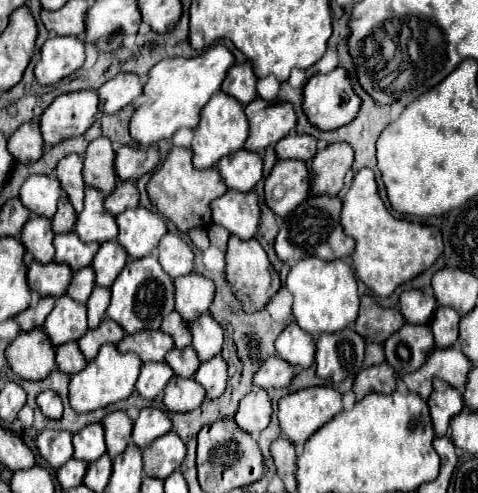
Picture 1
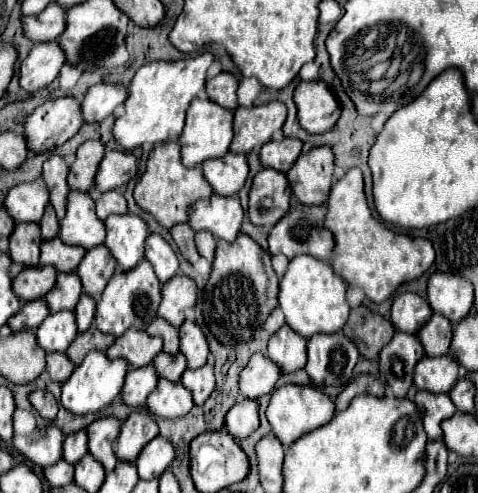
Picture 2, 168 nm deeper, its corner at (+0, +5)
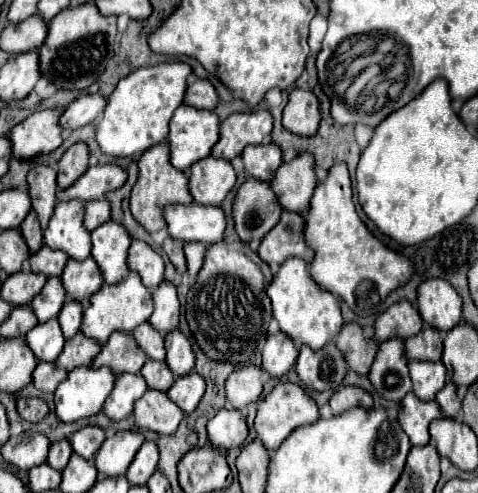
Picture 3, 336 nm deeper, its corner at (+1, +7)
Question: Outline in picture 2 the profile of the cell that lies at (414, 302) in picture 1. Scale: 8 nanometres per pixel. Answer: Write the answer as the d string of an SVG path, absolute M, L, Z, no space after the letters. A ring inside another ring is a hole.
M401 293L393 301L389 319L397 331L417 333L427 323L429 317L431 307L427 299L421 299L417 293Z

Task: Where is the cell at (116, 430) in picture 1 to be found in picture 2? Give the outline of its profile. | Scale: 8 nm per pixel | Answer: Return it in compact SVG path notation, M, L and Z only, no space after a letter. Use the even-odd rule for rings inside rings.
M101 417L87 427L89 453L103 463L105 471L111 471L117 463L113 445L119 437L119 427L121 427L121 419L117 417Z

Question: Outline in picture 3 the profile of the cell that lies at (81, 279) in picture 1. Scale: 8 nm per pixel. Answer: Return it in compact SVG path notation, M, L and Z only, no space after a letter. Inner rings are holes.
M48 277L44 289L32 299L30 309L38 317L38 323L50 321L50 317L58 317L62 305L66 301L66 291L58 277Z

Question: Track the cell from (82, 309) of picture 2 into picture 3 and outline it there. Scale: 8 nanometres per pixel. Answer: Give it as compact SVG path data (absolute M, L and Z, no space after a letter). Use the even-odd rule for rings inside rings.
M68 299L58 315L58 323L60 323L60 329L66 339L74 337L80 329L80 323L82 323L82 305L78 301Z

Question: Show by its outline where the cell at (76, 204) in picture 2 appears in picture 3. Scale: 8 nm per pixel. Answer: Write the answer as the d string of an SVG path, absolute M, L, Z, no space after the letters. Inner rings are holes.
M78 199L62 201L50 217L48 229L44 231L44 245L56 251L64 251L70 259L84 261L90 257L90 233L82 225L84 203Z

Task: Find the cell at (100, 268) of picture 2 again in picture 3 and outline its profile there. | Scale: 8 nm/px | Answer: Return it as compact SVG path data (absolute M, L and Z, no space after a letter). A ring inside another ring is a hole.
M92 257L86 261L74 261L68 259L64 273L60 275L62 287L66 289L66 295L74 301L86 301L92 293L96 293L102 287L102 273L98 271L98 265Z

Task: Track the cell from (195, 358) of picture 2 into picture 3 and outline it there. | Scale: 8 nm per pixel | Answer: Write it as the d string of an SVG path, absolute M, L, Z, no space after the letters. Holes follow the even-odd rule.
M174 329L164 337L164 345L166 345L166 365L170 367L174 377L188 375L194 367L194 351L190 341L178 329Z

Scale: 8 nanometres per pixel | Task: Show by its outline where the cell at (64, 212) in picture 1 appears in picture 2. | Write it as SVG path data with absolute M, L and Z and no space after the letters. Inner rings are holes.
M51 205L45 209L45 215L43 215L43 219L39 221L39 225L41 225L41 235L43 235L43 239L53 239L53 237L57 237L57 233L59 233L59 219L57 219L55 209L53 209Z

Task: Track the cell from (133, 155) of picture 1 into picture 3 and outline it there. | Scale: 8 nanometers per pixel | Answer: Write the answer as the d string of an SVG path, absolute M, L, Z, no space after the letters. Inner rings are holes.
M96 165L90 167L74 185L64 191L58 191L58 201L80 199L94 201L104 197L108 191L114 191L126 183L126 171L118 165Z

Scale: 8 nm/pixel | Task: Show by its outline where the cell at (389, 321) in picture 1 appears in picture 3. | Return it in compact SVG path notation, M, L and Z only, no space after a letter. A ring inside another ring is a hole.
M356 323L344 325L338 335L336 345L342 351L348 369L356 371L358 375L368 375L370 365L378 351L378 343L374 339L364 337L360 325L356 325Z

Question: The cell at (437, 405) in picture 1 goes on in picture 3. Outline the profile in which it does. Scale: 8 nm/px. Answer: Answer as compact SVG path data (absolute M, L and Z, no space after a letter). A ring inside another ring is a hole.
M408 393L400 401L398 423L410 437L410 445L426 445L430 441L428 425L438 417L442 417L442 411L438 411L436 401L422 401L414 393Z

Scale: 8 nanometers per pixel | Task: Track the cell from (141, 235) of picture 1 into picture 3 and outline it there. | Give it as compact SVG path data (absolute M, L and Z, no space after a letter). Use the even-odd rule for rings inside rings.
M108 221L92 231L92 257L104 277L104 283L116 285L128 275L128 247L130 235L114 221Z

